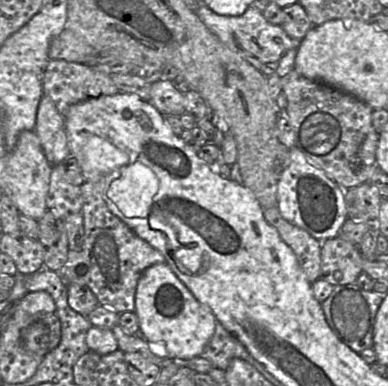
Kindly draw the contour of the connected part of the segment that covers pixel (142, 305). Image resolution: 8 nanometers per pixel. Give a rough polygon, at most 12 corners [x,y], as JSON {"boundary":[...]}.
{"boundary":[[166,262],[141,275],[134,312],[144,339],[173,361],[200,356],[211,309]]}

